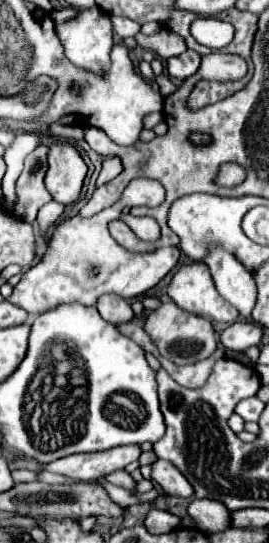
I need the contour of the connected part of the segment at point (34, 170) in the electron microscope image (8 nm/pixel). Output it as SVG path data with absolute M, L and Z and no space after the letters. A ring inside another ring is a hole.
M40 144L34 148L34 152L26 158L24 172L20 174L16 182L16 216L24 218L26 222L34 222L38 210L52 200L48 190L44 188L44 174L46 174L46 154L48 146Z

